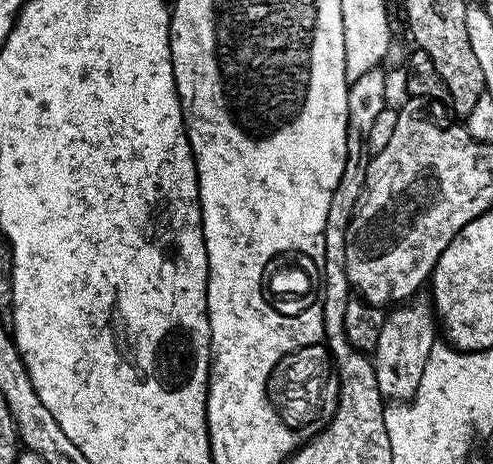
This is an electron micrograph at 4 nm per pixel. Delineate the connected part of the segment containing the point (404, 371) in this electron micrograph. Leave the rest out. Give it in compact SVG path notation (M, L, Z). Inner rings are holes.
M409 301L394 306L386 314L383 329L379 333L379 345L375 345L371 352L382 396L393 401L412 399L415 389L419 389L419 377L423 377L423 365L427 365L427 357L439 339L439 323L432 306L428 302L417 302Z

